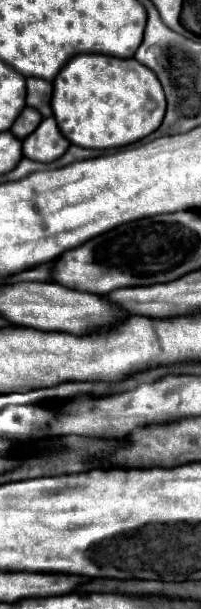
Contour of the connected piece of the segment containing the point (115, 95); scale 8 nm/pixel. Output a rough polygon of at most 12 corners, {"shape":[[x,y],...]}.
{"shape":[[73,57],[51,107],[69,143],[113,149],[165,115],[135,59]]}

